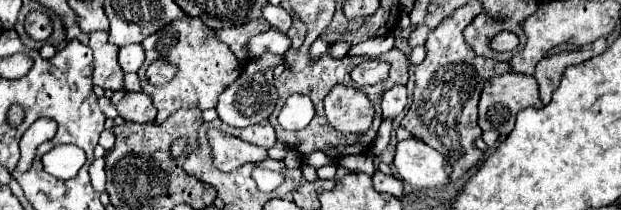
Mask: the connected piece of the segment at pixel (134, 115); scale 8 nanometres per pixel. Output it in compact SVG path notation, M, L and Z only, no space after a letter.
M144 91L124 93L120 103L116 103L116 109L118 109L120 117L124 117L126 121L132 121L132 123L148 123L148 121L156 119L156 107Z

